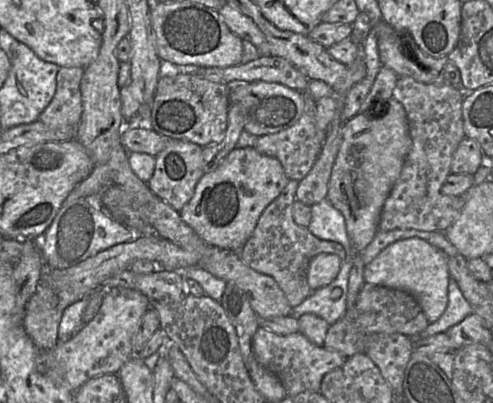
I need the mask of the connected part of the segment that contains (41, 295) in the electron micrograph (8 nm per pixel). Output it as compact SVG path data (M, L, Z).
M143 234L133 241L116 244L68 268L45 269L36 290L26 304L23 316L24 330L37 349L50 351L58 343L58 327L66 307L88 297L94 289L101 287L106 279L129 269L131 263L139 259L149 260L166 271L178 271L199 264L197 254L186 251L157 234Z

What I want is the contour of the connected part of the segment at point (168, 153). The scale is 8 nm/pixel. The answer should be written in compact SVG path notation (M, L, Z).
M168 139L165 148L155 156L155 169L148 187L178 212L193 197L197 183L204 175L202 150L203 147L192 142Z

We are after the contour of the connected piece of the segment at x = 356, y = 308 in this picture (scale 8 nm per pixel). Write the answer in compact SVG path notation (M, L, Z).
M365 282L358 294L355 305L347 308L343 317L329 325L324 347L338 351L349 358L355 354L365 352L366 338L372 334L399 333L412 337L419 335L428 325L429 322L421 306L411 294L403 290Z

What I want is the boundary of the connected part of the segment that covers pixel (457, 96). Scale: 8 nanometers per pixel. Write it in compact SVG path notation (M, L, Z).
M401 76L397 79L392 97L405 109L412 146L384 203L378 230L445 232L459 218L465 205L465 195L452 196L441 192L442 185L451 174L453 153L465 137L462 116L464 91L447 82L427 84Z

